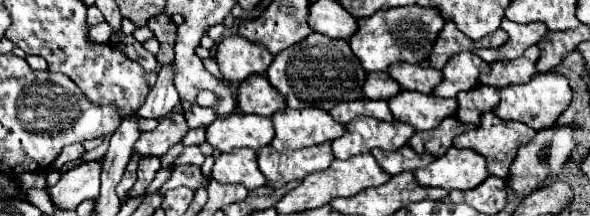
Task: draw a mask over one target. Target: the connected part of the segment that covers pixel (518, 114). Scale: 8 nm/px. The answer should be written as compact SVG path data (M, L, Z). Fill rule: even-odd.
M537 73L525 85L509 85L507 89L501 89L501 101L493 109L493 113L497 113L499 119L521 121L525 125L531 125L531 129L541 129L555 123L557 117L569 107L569 103L571 103L571 89L567 77L559 73Z

